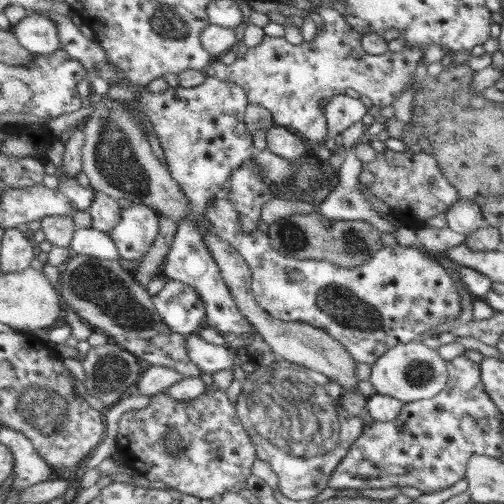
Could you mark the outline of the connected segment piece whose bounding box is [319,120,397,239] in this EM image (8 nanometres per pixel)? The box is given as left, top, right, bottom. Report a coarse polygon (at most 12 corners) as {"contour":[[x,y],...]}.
{"contour":[[367,120],[341,133],[338,184],[319,205],[329,220],[360,220],[396,239],[397,229],[361,191],[354,143]]}

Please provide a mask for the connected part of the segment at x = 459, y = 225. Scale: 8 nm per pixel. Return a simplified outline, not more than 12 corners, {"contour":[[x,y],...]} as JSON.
{"contour":[[458,199],[446,212],[449,228],[468,235],[486,225],[473,202]]}

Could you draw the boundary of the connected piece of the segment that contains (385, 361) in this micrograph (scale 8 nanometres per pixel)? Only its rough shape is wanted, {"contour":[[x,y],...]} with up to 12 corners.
{"contour":[[421,339],[372,363],[370,382],[403,404],[435,397],[447,362]]}

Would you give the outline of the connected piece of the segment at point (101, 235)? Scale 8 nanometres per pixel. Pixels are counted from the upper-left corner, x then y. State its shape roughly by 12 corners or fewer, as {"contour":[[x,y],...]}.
{"contour":[[93,227],[76,232],[73,254],[123,260],[109,234]]}

